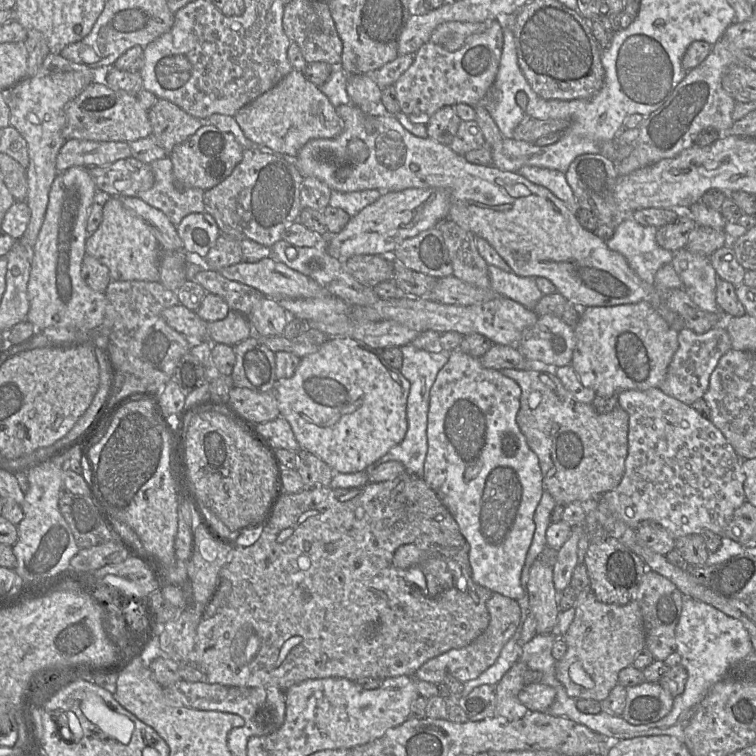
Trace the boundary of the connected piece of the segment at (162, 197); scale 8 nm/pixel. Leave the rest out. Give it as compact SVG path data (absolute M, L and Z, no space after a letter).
M169 156L150 163L150 166L154 184L149 190L139 193L138 198L163 212L176 227L185 216L205 212L204 190L178 188Z

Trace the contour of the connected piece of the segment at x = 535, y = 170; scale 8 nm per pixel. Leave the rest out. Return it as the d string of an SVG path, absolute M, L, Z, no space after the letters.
M523 166L517 173L530 182L549 189L574 214L581 208L569 186L565 173L535 166Z

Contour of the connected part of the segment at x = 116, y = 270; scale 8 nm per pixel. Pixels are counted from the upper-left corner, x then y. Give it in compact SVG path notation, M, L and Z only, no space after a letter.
M105 196L102 206L102 221L97 230L87 237L86 254L96 258L109 269L111 280L158 282L162 250L150 226L139 216L125 209L119 197Z

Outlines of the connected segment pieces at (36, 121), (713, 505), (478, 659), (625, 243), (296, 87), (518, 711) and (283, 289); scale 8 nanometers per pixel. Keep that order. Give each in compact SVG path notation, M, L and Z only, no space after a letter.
M73 65L73 68L66 72L25 77L11 88L2 90L2 92L4 92L4 100L10 109L10 125L16 128L28 143L29 165L26 168L28 195L26 202L30 208L31 217L25 233L18 241L20 241L27 251L31 252L31 261L33 247L37 241L37 237L45 217L49 201L49 191L55 177L58 174L58 171L56 170L56 158L61 147L66 141L62 135L62 131L66 123L66 107L90 83L94 82L95 77L95 69L86 65Z
M659 387L644 391L625 390L617 397L618 405L627 412L629 419L628 453L623 478L615 489L605 492L594 505L587 505L588 513L584 523L572 528L570 537L558 551L553 567L554 586L558 593L570 585L578 564L578 542L586 533L585 527L588 524L599 522L606 528L609 536L612 536L616 521L637 529L643 520L653 520L665 528L674 539L701 534L705 529L723 537L735 510L746 502L743 460L709 418L702 416L692 406L665 394Z
M493 593L486 604L490 622L487 629L470 644L451 649L432 659L426 661L414 674L416 680L423 680L438 685L447 676L453 676L461 682L477 678L482 672L495 663L505 644L510 640L517 630L521 608L518 601L503 596L500 593Z
M631 215L617 225L613 236L606 242L608 248L622 254L630 268L644 282L654 283L659 268L672 262L673 252L656 242L658 228L643 226Z
M293 69L273 88L239 109L233 116L246 138L259 147L290 159L310 140L335 138L343 130L343 120L320 88L301 71Z
M518 660L513 666L506 672L500 682L494 686L496 695L495 713L497 716L506 718L513 721L524 717L530 710L524 706L518 699L519 691L524 687L523 675L528 669L526 663Z
M273 257L261 259L258 262L245 262L223 267L218 272L225 278L236 281L260 291L264 296L274 300L282 298L317 298L331 295L325 288L320 286L313 279L295 271L286 266L284 263L277 261Z

